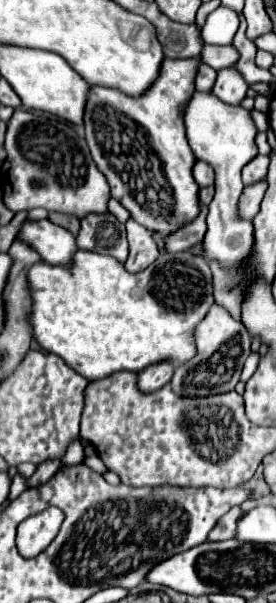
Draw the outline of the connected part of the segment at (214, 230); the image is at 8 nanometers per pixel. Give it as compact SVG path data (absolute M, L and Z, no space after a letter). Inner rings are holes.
M198 90L186 104L184 120L186 120L188 144L194 156L208 162L216 174L215 194L208 212L208 232L204 236L206 258L220 260L224 268L236 268L252 254L252 242L254 242L252 222L240 220L236 206L244 190L244 184L240 180L242 166L246 166L246 162L258 156L258 148L254 144L258 128L252 120L250 110L244 110L242 106L226 106L220 98L214 98L214 94L200 94Z

